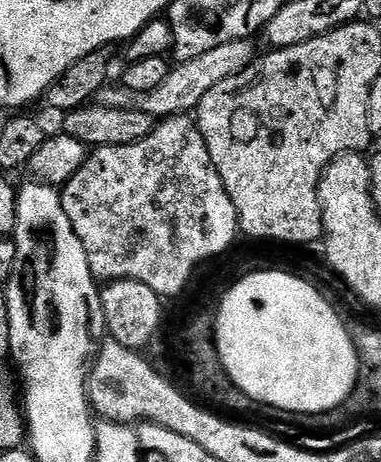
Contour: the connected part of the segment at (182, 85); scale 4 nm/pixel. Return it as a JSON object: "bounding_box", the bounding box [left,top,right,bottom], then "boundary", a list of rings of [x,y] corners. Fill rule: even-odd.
{"bounding_box":[138,39,258,118],"boundary":[[[251,39],[231,40],[222,46],[214,46],[214,50],[206,50],[206,54],[198,58],[177,63],[166,74],[166,82],[159,83],[158,86],[154,86],[154,90],[143,93],[139,97],[138,107],[146,114],[157,118],[195,113],[202,98],[206,98],[206,94],[210,94],[210,90],[214,90],[218,82],[246,70],[251,66],[252,61],[257,59],[258,51],[256,52],[252,43]]]}

